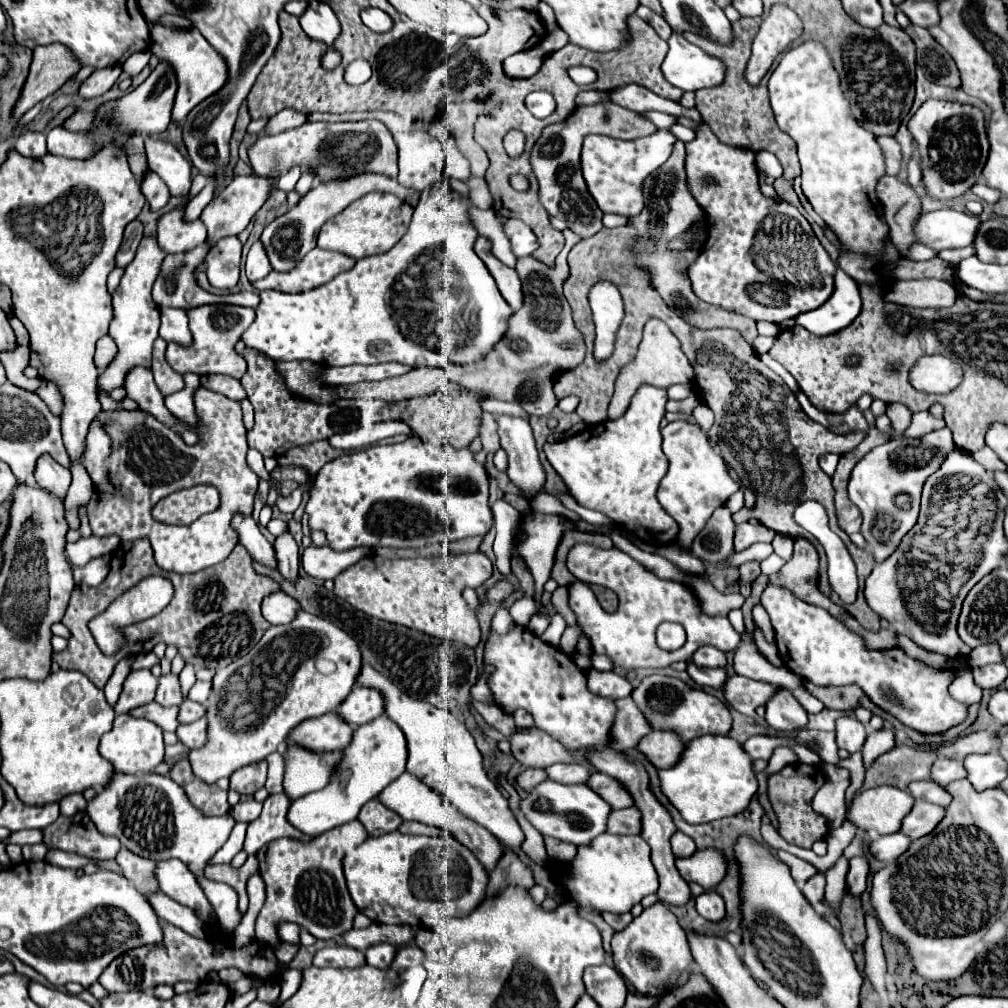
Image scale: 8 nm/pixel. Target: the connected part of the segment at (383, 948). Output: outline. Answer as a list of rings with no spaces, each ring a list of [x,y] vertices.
[[[375,944],[365,950],[365,960],[369,966],[375,966],[379,970],[387,970],[393,964],[393,958],[397,954],[397,948],[391,944]]]

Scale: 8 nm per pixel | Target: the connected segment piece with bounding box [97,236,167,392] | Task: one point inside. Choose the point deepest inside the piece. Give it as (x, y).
(134, 328)

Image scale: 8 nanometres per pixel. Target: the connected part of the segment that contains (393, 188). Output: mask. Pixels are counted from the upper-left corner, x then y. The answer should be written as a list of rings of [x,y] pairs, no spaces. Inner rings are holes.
[[[359,174],[355,178],[347,178],[347,180],[335,180],[335,182],[327,182],[321,184],[313,190],[309,190],[301,202],[291,208],[287,214],[277,216],[269,226],[266,226],[261,234],[260,240],[264,247],[267,247],[267,256],[269,260],[279,260],[279,262],[291,262],[291,266],[295,268],[297,262],[303,260],[305,250],[311,250],[315,246],[317,240],[317,232],[319,228],[333,218],[335,214],[339,214],[343,208],[347,208],[351,202],[355,202],[357,198],[365,196],[367,192],[373,190],[383,190],[383,192],[395,192],[399,198],[403,200],[411,200],[417,192],[411,188],[401,186],[397,180],[391,180],[387,176],[381,174]]]

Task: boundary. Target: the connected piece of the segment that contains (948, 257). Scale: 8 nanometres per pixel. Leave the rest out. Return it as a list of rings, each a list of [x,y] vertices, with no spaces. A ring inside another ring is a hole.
[[[967,246],[967,248],[951,248],[951,250],[943,250],[939,252],[939,258],[943,258],[947,264],[951,264],[953,268],[957,268],[961,264],[963,258],[971,256],[973,254],[973,248]]]

